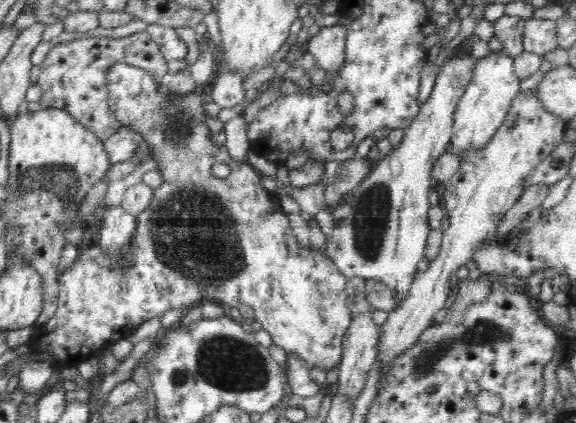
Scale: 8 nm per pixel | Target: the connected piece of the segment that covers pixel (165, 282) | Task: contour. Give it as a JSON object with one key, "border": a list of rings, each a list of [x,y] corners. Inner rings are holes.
{"border":[[[118,63],[110,66],[110,69],[107,70],[109,109],[111,109],[113,117],[122,123],[122,127],[127,127],[141,134],[145,142],[147,157],[157,160],[159,173],[163,175],[163,184],[159,188],[154,189],[153,200],[151,200],[149,208],[136,215],[137,230],[133,234],[131,250],[125,256],[126,260],[113,261],[113,258],[105,254],[100,246],[95,245],[82,250],[78,260],[59,275],[60,289],[55,316],[37,329],[29,342],[29,352],[47,354],[45,360],[51,361],[55,368],[76,367],[77,363],[87,360],[87,358],[99,350],[110,348],[117,340],[127,339],[146,320],[163,315],[164,312],[171,310],[171,308],[183,307],[183,310],[186,312],[189,308],[205,300],[223,303],[227,308],[237,307],[239,309],[242,304],[251,306],[256,314],[256,320],[272,336],[275,346],[281,346],[288,354],[300,356],[310,368],[317,367],[321,370],[330,371],[341,362],[344,334],[347,334],[347,328],[352,320],[352,314],[349,311],[349,307],[347,307],[345,296],[348,278],[339,272],[335,263],[327,256],[327,253],[324,252],[323,254],[323,252],[315,251],[310,247],[301,246],[301,243],[297,241],[297,237],[292,233],[289,219],[287,214],[282,211],[279,199],[273,196],[267,189],[261,187],[262,174],[247,161],[233,160],[225,144],[217,145],[217,143],[212,141],[213,138],[208,136],[210,134],[209,128],[202,122],[208,116],[207,111],[204,109],[204,104],[209,99],[206,89],[198,89],[191,92],[191,94],[187,94],[187,96],[181,96],[181,98],[172,96],[168,92],[162,92],[162,90],[163,86],[156,85],[152,74],[149,74],[146,70],[141,70],[137,66]],[[222,162],[230,167],[230,175],[225,179],[214,177],[211,169],[215,164],[221,164]]]}

